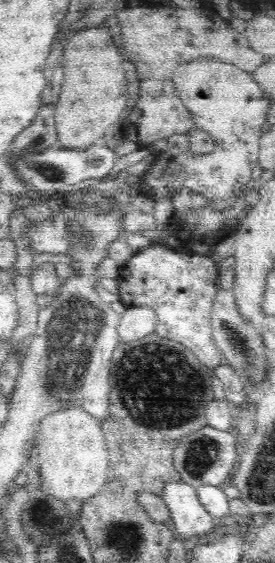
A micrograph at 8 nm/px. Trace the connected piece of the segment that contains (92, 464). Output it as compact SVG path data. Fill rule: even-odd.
M77 406L68 410L56 410L46 414L39 424L39 432L34 438L38 448L36 455L40 467L39 488L42 492L62 502L86 502L106 482L108 472L108 450L106 440L100 430L100 422L90 414L84 414Z

